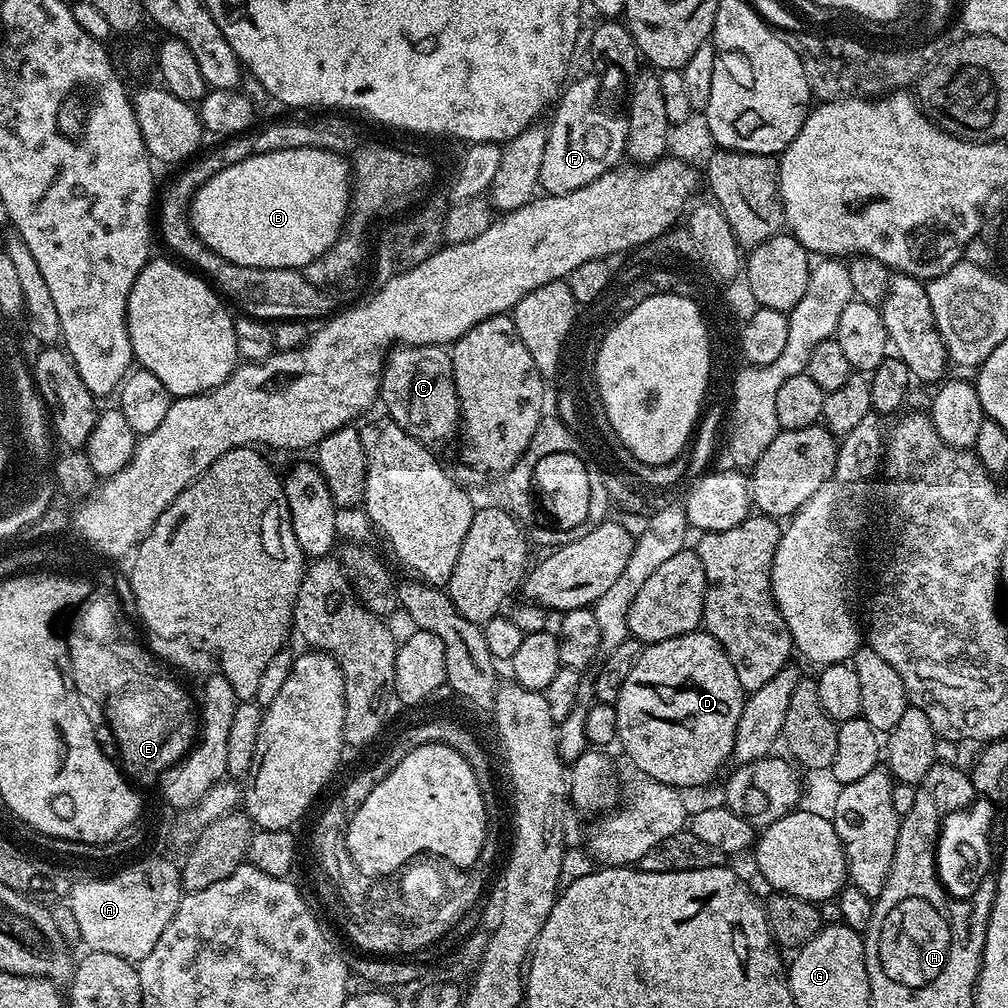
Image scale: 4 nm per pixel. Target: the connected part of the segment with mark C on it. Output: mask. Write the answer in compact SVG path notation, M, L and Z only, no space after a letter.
M413 344L397 346L388 353L384 362L384 372L380 376L379 403L384 403L387 419L393 420L406 434L410 434L425 446L444 444L455 432L462 428L460 419L460 399L454 382L452 358L447 347L438 344Z

